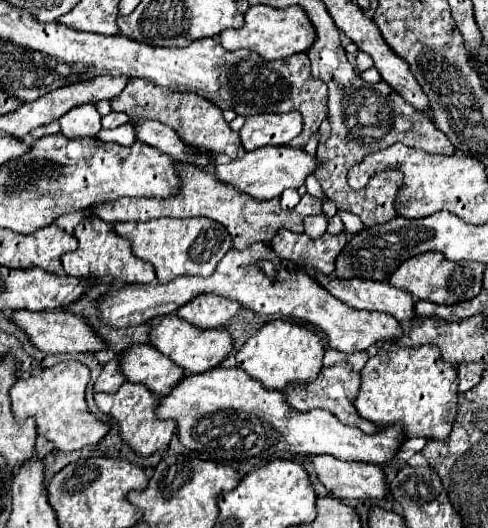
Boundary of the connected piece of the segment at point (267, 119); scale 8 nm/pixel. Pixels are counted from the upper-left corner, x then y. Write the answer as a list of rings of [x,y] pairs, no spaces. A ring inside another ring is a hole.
[[[299,112],[287,114],[257,114],[247,116],[241,128],[241,142],[245,150],[255,150],[261,146],[283,146],[301,134],[303,120]]]

